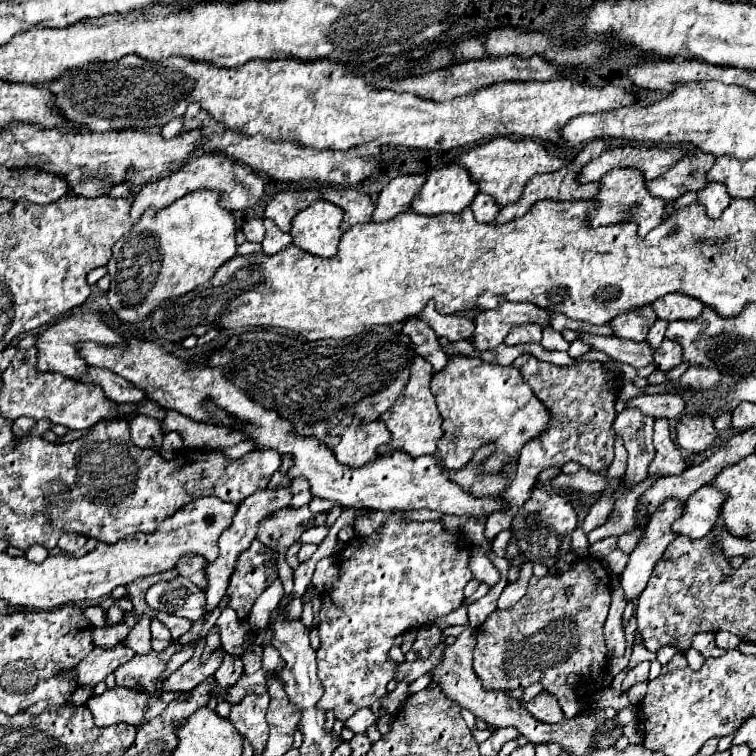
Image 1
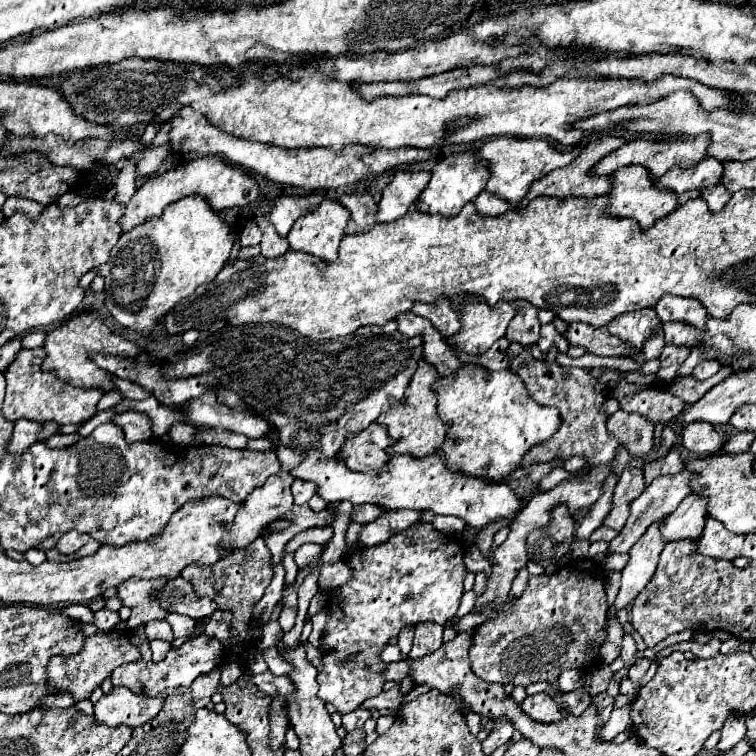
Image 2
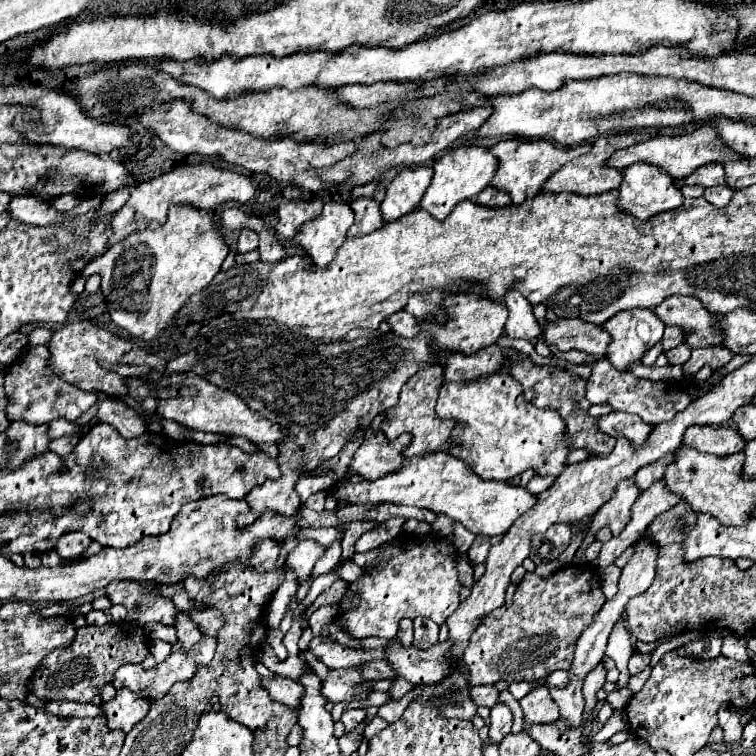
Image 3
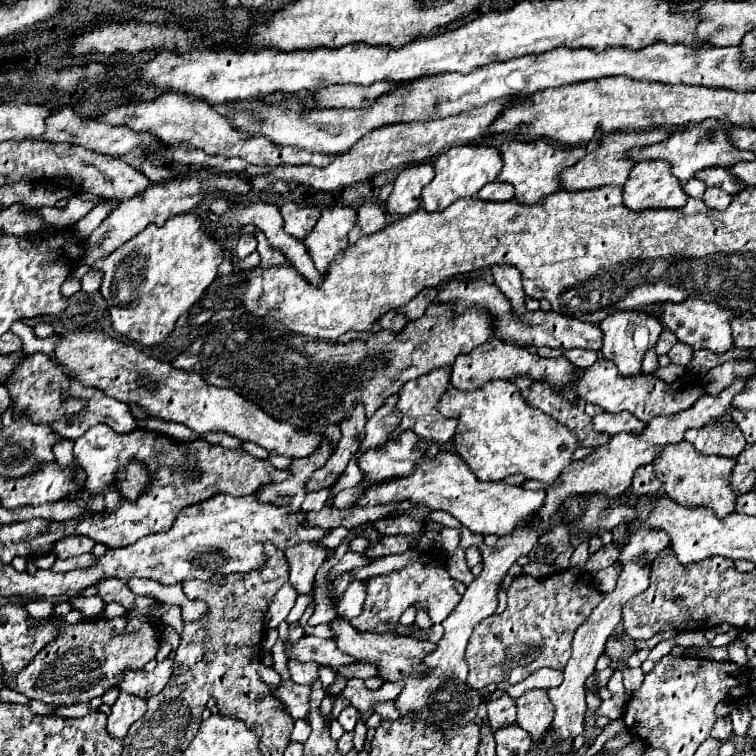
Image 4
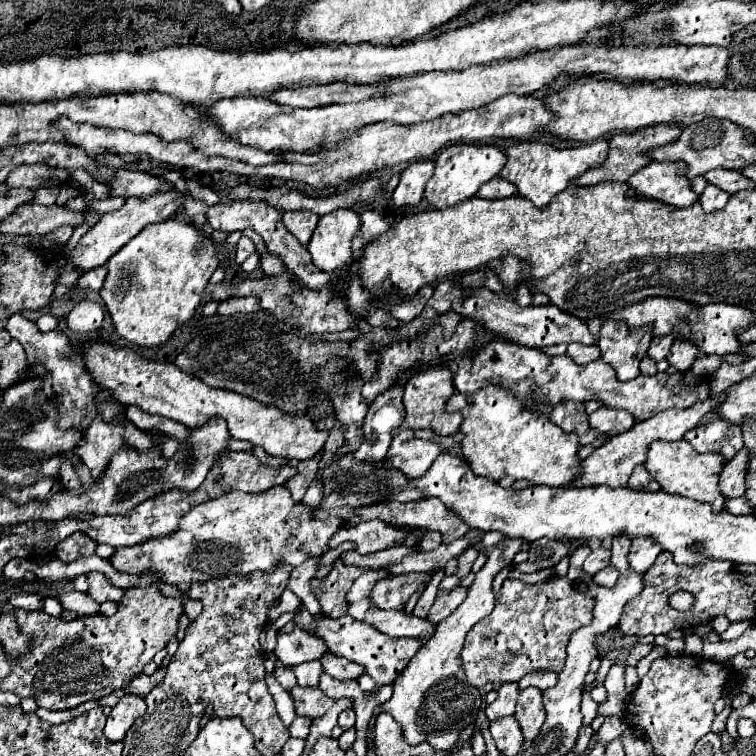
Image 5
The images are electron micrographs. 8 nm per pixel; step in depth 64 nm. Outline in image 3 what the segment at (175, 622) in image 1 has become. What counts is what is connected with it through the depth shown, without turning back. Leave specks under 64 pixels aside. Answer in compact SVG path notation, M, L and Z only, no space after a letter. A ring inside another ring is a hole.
M182 614L176 616L176 634L182 648L192 648L192 644L204 638L204 632L188 616L182 616Z

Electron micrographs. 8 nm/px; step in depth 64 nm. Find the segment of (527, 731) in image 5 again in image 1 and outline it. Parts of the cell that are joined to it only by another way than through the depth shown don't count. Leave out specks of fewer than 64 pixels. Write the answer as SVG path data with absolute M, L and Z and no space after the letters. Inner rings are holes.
M542 692L538 696L534 696L532 700L528 700L524 704L524 708L534 716L538 718L540 722L546 722L546 724L556 724L564 718L556 698L550 694L550 692Z

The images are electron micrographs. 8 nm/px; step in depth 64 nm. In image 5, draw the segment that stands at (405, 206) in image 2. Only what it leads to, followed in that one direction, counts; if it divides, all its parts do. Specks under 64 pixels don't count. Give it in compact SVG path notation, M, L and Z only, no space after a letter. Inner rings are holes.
M422 160L422 162L412 162L402 174L400 182L392 194L392 202L396 208L404 206L418 206L424 196L424 184L432 178L434 172L434 162L432 160Z

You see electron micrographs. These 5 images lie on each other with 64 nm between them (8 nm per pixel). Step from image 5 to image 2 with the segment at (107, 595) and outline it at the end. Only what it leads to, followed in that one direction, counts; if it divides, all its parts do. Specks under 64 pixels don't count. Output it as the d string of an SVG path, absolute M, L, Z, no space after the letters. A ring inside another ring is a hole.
M132 578L126 580L124 584L116 586L118 598L122 600L124 606L132 610L132 628L138 628L140 624L146 624L150 620L164 620L168 610L160 606L158 598L152 598L156 590L160 590L166 584L164 578L154 578L154 580L142 580L142 578Z

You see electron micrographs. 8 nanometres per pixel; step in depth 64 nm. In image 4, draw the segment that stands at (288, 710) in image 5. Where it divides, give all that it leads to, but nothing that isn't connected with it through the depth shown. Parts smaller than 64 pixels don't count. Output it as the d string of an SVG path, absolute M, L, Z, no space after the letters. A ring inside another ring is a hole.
M260 666L260 674L262 674L262 680L270 686L270 688L278 688L280 686L280 674L268 666Z

